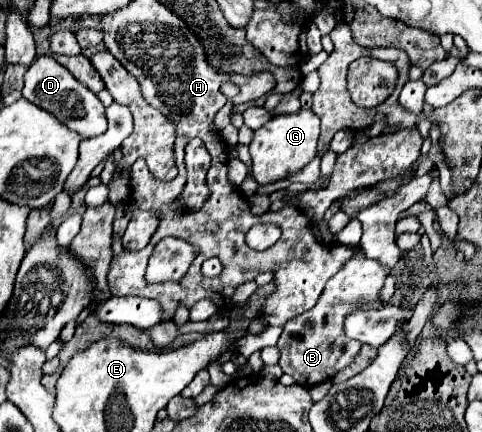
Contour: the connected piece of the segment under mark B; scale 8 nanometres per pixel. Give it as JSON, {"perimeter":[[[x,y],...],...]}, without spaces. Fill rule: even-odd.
{"perimeter":[[[354,253],[324,287],[324,293],[314,309],[290,319],[284,325],[284,331],[278,341],[280,349],[280,367],[284,373],[292,375],[300,385],[314,387],[322,381],[330,381],[338,371],[348,367],[358,355],[362,343],[352,341],[344,335],[344,317],[358,309],[360,303],[378,301],[378,293],[384,285],[384,279],[390,275],[390,269],[384,269],[380,261],[364,257],[364,253]]]}

